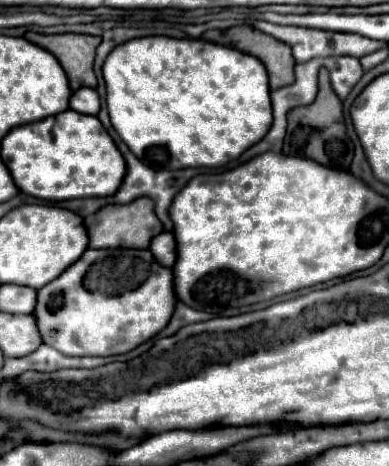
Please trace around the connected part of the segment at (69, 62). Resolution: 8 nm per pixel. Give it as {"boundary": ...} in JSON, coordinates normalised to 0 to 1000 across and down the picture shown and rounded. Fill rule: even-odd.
{"boundary":[[[69,67],[64,79],[100,97],[116,101],[126,114],[147,118],[157,144],[167,148],[177,165],[177,182],[188,195],[208,187],[249,187],[249,165],[239,152],[239,131],[244,131],[244,109],[260,92],[260,79],[239,75],[193,75],[193,71],[167,71],[167,75],[100,75],[85,67]]]}

